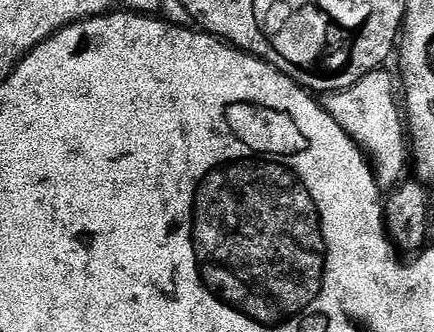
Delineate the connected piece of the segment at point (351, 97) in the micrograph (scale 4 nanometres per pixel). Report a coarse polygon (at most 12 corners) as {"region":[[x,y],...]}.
{"region":[[385,68],[323,98],[377,185],[411,166],[399,90]]}

